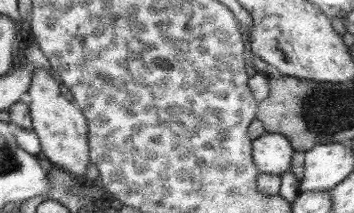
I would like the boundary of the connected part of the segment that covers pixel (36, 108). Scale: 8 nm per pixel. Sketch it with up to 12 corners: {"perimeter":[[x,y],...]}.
{"perimeter":[[49,71],[27,94],[40,155],[85,181],[88,123]]}

